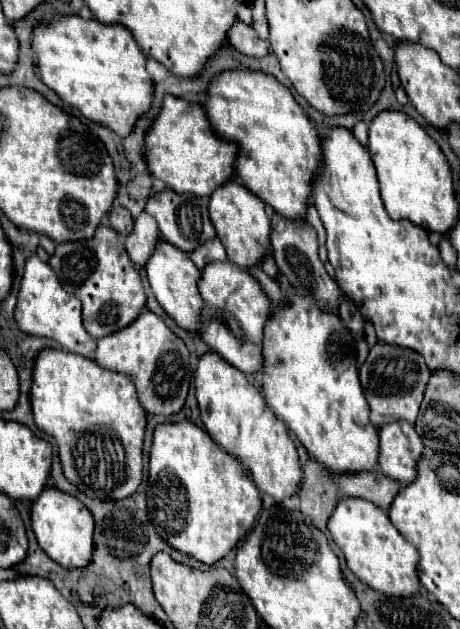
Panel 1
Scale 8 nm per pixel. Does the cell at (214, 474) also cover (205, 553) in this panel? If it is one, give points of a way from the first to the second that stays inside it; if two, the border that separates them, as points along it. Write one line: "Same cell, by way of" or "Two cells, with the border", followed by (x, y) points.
Same cell, by way of (214, 525)

